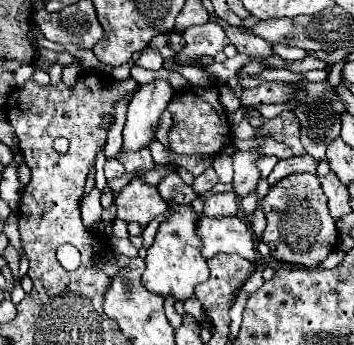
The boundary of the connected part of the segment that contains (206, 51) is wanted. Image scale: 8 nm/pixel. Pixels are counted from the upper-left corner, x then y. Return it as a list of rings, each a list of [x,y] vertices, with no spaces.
[[[207,22],[203,26],[189,26],[187,30],[183,30],[183,38],[185,48],[173,58],[179,66],[193,66],[205,56],[213,58],[219,50],[229,44],[227,32],[215,22]]]

